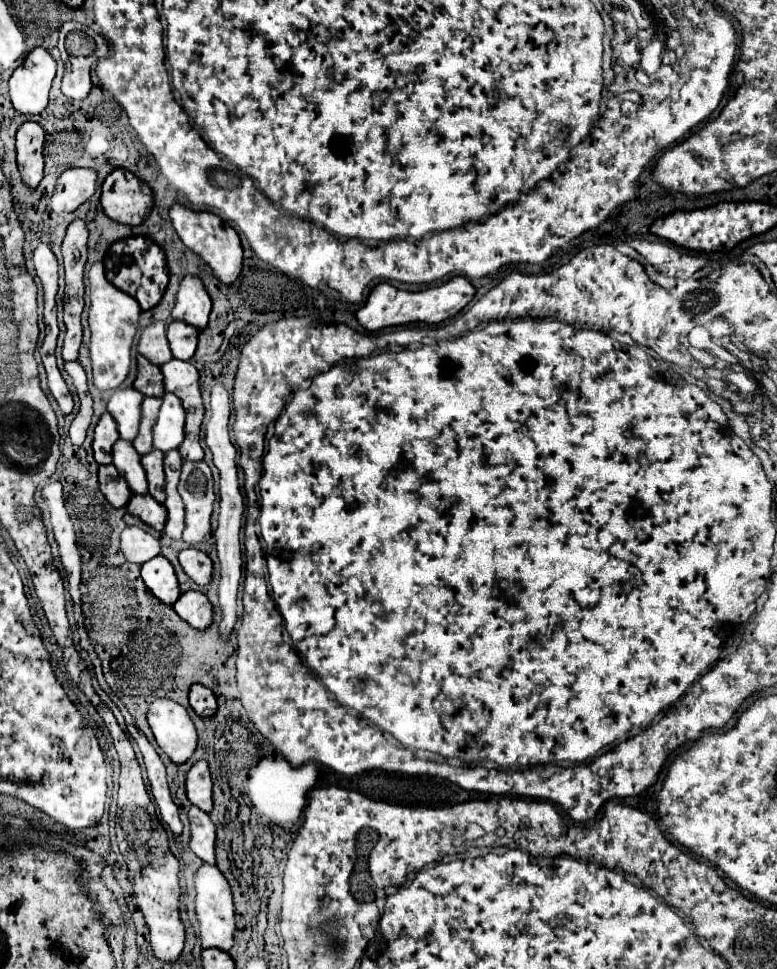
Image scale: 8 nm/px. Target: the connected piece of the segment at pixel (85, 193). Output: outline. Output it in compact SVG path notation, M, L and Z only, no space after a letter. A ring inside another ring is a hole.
M67 169L61 173L55 185L55 195L51 197L51 207L55 213L69 213L83 205L97 185L97 171L93 169Z

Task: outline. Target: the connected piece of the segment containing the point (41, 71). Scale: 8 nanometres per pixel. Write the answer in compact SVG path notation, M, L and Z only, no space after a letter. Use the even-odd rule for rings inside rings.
M43 47L27 53L21 67L9 79L13 107L23 115L37 115L47 107L51 81L55 77L55 59Z

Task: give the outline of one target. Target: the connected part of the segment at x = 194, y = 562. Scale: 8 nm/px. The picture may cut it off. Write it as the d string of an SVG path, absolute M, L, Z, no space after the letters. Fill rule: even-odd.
M189 547L189 549L183 549L179 553L179 563L183 567L183 571L201 587L209 585L211 583L211 575L213 575L213 563L209 559L207 553L195 549L195 547Z

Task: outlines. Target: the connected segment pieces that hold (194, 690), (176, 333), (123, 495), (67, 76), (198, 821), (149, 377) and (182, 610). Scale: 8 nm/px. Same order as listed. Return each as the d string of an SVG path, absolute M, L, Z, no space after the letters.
M193 685L189 693L189 703L199 717L213 717L217 713L217 699L211 689L203 685Z
M171 321L167 327L167 339L171 345L173 357L189 361L197 349L197 335L199 335L199 329L183 321Z
M99 465L99 489L115 509L125 507L133 495L127 481L117 473L115 465Z
M65 55L63 63L65 63L65 73L61 83L63 95L75 101L85 99L91 91L91 77L89 77L91 59L83 55Z
M197 807L189 811L191 821L191 849L209 865L215 865L215 825L207 813Z
M137 355L137 363L139 363L139 375L137 375L133 387L137 391L141 391L143 395L163 397L165 395L165 387L163 387L163 373L161 373L161 369L157 365L149 363L141 355Z
M187 591L181 593L181 597L175 601L173 609L177 615L187 621L195 629L207 629L213 623L213 605L203 593L197 591Z

